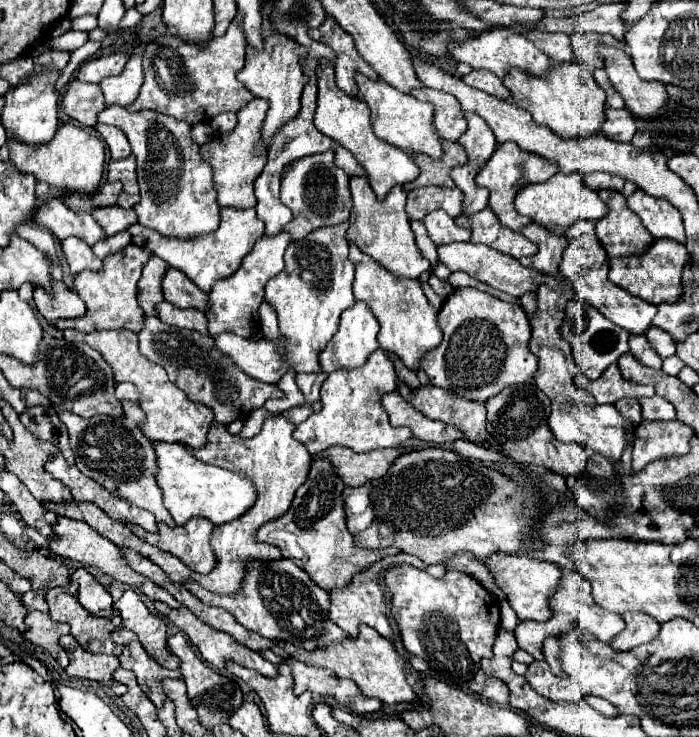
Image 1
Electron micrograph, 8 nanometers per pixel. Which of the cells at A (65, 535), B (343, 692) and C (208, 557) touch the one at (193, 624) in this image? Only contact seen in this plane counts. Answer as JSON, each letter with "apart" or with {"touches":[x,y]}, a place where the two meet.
{"A":{"touches":[167,605]},"B":{"touches":[268,660]},"C":"apart"}

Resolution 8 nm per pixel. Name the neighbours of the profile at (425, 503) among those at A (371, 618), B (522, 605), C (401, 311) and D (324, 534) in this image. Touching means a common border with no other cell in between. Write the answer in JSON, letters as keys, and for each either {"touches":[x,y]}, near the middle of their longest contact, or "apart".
{"A":{"touches":[421,559]},"B":{"touches":[501,552]},"C":"apart","D":{"touches":[354,533]}}

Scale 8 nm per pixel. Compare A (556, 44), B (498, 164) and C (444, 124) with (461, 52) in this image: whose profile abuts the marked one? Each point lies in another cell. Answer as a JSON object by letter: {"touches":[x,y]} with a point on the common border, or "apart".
{"A":{"touches":[538,47]},"B":"apart","C":"apart"}

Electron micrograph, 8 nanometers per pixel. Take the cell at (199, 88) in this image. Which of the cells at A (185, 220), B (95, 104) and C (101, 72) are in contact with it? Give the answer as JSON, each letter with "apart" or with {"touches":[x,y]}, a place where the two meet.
{"A":{"touches":[160,113]},"B":"apart","C":"apart"}

